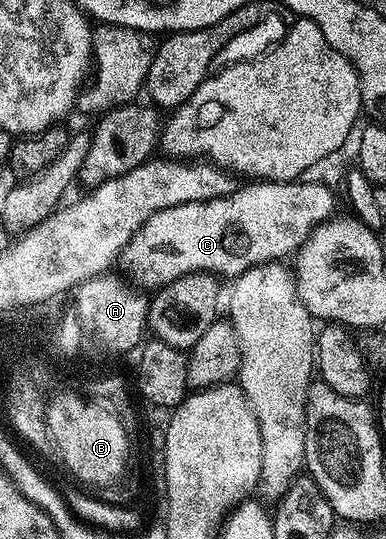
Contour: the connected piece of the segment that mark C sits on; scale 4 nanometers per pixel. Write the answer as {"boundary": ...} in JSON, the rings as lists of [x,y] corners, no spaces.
{"boundary":[[[310,179],[284,184],[256,182],[220,199],[184,203],[158,212],[126,247],[124,261],[129,275],[139,276],[147,289],[156,290],[184,274],[213,272],[219,278],[233,278],[249,268],[293,257],[303,242],[333,217],[334,196],[329,186]]]}

